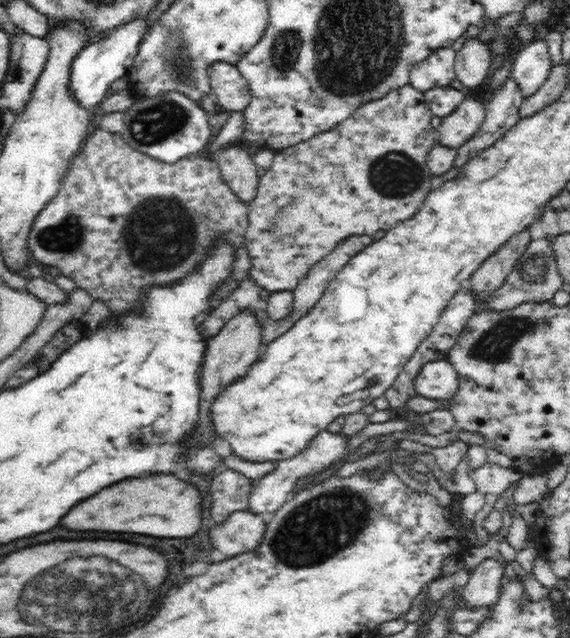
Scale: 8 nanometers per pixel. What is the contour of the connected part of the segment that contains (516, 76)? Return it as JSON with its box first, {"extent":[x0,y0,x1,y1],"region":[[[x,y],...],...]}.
{"extent":[510,39,552,99],"region":[[[541,39],[524,46],[513,59],[510,78],[517,83],[521,97],[526,99],[541,88],[550,73],[552,62],[547,43]]]}

